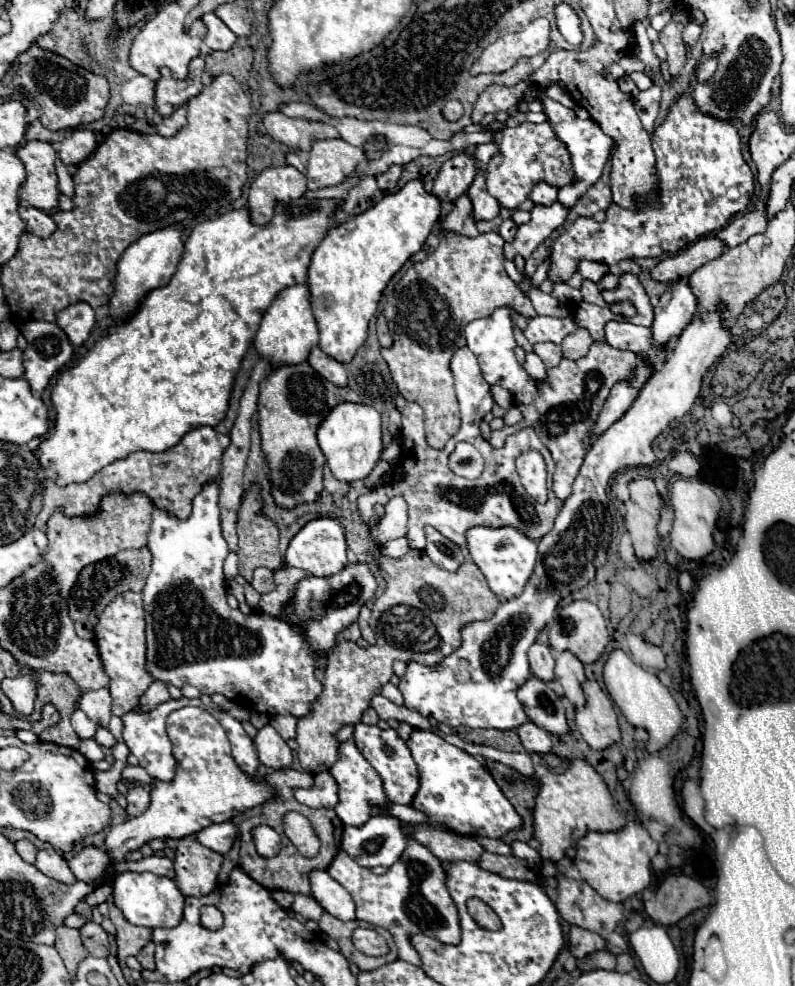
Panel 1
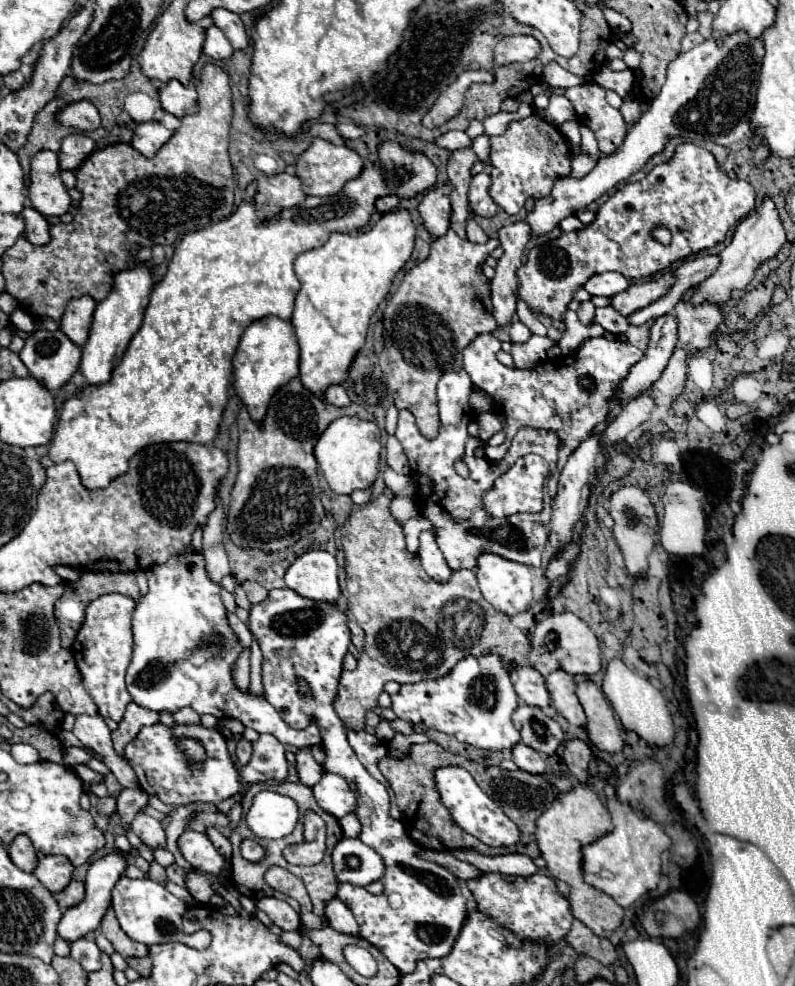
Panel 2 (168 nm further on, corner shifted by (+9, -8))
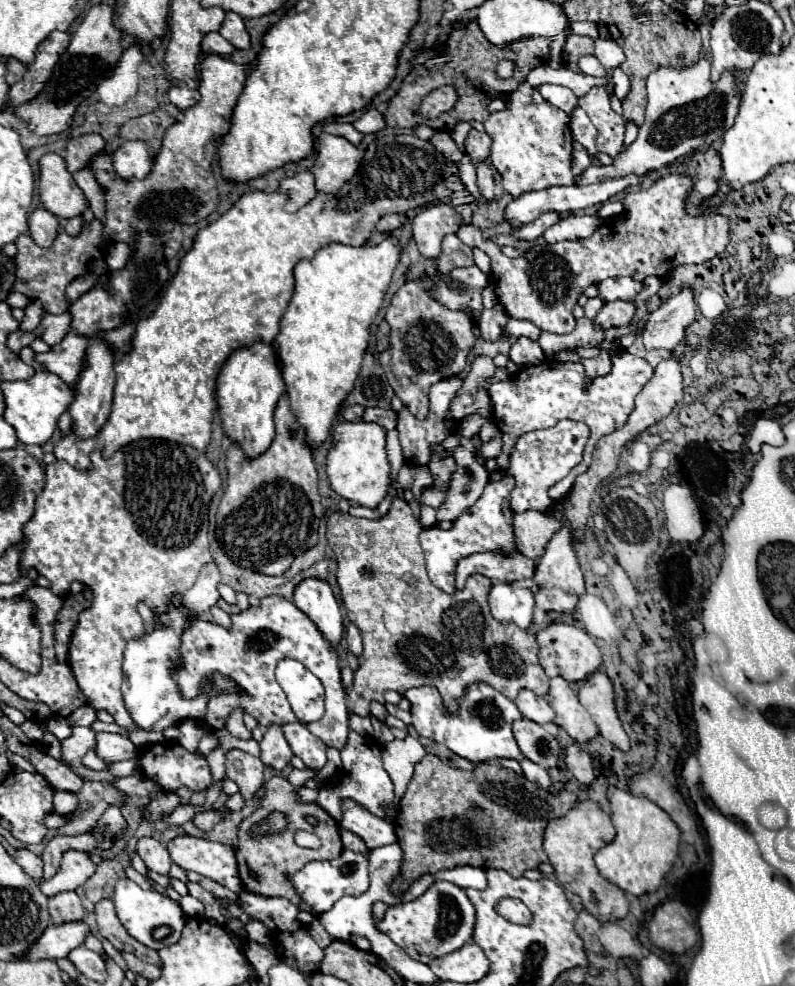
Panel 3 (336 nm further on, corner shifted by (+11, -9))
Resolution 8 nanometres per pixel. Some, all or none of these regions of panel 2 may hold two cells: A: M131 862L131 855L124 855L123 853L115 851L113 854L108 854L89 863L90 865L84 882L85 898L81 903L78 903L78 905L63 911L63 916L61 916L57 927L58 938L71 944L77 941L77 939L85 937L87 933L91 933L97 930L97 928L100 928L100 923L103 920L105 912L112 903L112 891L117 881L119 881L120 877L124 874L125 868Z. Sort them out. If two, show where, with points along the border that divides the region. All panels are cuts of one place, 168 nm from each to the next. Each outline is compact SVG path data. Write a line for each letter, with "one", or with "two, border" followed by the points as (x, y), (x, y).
A: one

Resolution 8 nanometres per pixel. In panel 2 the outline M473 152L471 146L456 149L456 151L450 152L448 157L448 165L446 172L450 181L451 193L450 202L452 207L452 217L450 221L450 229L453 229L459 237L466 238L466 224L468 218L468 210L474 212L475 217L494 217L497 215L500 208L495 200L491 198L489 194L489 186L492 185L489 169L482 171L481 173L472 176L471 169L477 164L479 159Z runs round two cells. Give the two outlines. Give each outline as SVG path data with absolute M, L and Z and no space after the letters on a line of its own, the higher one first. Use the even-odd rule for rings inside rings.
M471 146L456 149L450 152L446 172L450 181L450 202L452 217L450 229L453 229L459 237L466 238L466 224L468 218L468 188L472 174L471 169L479 159Z
M489 169L472 176L468 188L468 208L474 212L475 217L494 217L500 208L489 194L489 186L492 185Z

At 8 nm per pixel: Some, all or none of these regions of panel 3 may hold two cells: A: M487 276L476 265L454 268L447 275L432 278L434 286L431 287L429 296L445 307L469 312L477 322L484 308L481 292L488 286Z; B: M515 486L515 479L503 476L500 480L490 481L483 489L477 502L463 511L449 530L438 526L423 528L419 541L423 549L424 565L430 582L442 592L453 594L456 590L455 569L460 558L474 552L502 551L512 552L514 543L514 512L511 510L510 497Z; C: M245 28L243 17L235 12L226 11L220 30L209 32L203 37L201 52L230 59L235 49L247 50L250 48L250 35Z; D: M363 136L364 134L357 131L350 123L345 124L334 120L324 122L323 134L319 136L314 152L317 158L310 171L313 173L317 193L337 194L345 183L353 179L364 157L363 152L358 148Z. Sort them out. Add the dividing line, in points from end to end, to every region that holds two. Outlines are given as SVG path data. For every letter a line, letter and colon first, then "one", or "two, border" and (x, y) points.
A: one
B: one
C: two, border (218, 30), (226, 39), (235, 48)
D: two, border (323, 132), (344, 137), (357, 147)

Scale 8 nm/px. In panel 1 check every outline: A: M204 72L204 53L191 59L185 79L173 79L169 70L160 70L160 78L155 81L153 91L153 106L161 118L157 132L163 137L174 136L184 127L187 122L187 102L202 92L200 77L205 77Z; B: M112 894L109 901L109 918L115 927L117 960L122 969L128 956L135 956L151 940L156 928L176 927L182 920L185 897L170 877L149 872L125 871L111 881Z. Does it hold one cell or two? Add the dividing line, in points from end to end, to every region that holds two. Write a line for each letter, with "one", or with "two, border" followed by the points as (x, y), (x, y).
A: two, border (186, 104), (179, 104), (170, 114), (161, 118)
B: two, border (112, 900), (113, 904), (130, 922), (136, 925), (147, 926), (152, 930)

